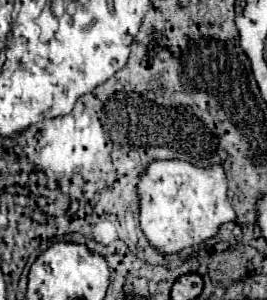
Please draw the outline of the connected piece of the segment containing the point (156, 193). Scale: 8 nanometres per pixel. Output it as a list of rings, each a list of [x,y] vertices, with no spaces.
[[[156,160],[148,164],[140,184],[140,226],[154,248],[164,254],[198,246],[218,232],[224,222],[236,220],[226,198],[226,174],[222,166],[196,168],[180,160]]]

